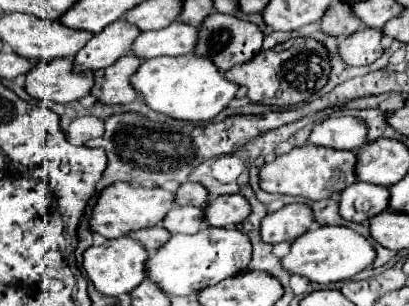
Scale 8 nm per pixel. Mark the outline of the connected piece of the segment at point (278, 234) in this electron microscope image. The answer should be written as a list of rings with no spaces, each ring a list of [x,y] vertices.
[[[287,204],[261,220],[261,240],[267,244],[293,242],[313,224],[311,208],[305,204]]]

